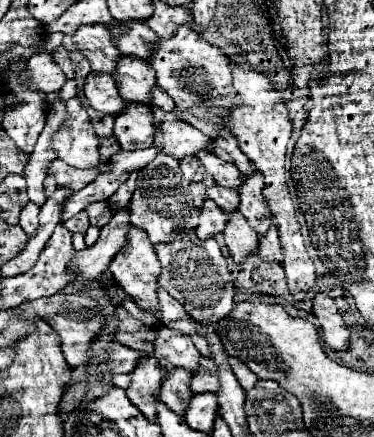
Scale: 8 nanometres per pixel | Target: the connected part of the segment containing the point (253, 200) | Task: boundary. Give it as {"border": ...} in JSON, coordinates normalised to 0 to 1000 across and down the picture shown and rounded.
{"border":[[[682,391],[671,405],[650,405],[650,423],[639,432],[644,451],[644,492],[666,506],[676,529],[687,529],[693,542],[703,542],[725,519],[725,478],[703,451],[703,423],[709,410],[693,391]]]}

